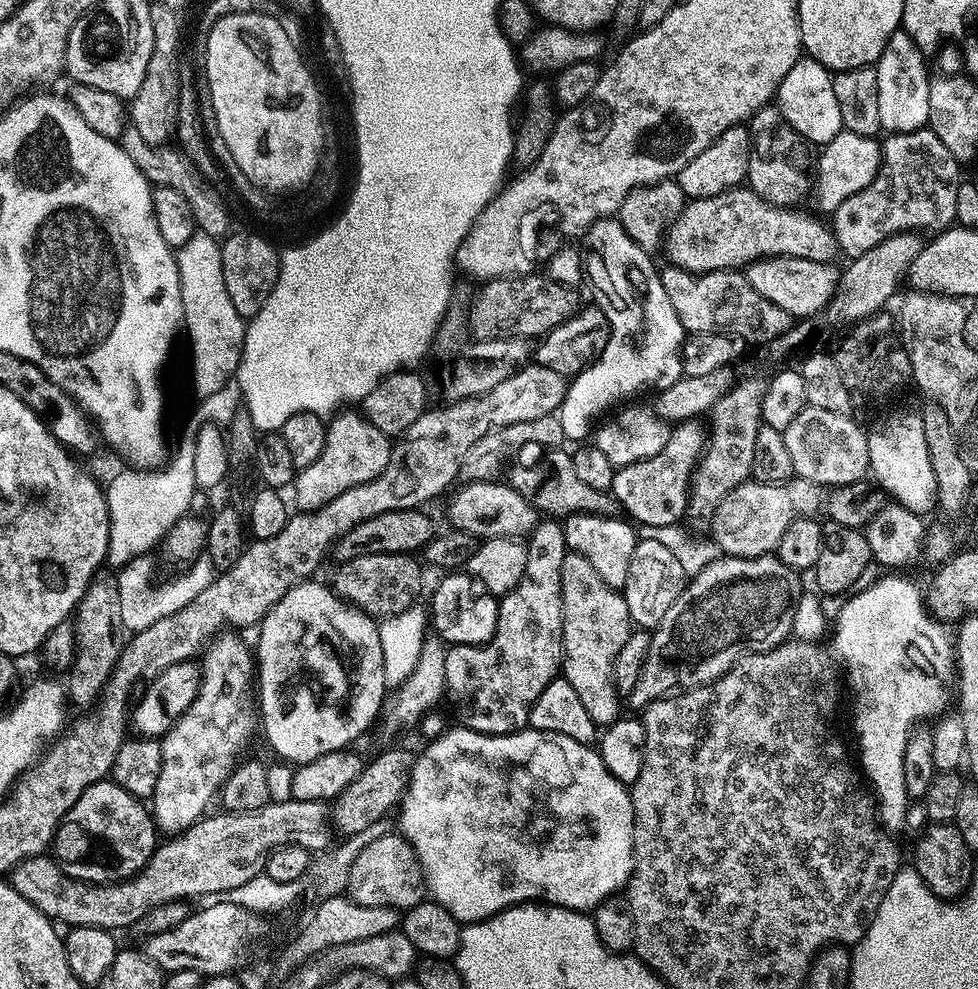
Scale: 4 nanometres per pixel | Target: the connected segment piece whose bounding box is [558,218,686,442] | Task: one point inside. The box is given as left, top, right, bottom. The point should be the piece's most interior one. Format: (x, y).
(645, 337)

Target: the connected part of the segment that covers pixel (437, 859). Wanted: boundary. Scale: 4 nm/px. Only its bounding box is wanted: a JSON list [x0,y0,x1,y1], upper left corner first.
[398,726,634,922]

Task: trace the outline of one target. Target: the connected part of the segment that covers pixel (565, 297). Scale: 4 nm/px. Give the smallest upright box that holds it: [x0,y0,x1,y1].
[468,274,582,340]

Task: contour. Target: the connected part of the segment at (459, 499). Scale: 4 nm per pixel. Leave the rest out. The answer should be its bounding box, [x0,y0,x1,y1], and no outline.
[448,482,539,539]

